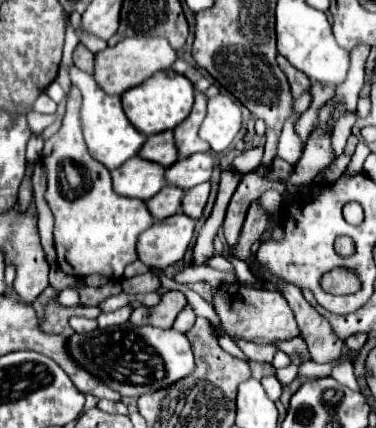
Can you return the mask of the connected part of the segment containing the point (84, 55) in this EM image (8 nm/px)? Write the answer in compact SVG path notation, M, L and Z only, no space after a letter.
M77 43L77 47L75 47L75 51L73 51L73 63L81 69L81 71L85 71L85 73L93 73L93 63L95 63L95 55L85 47L85 45L81 45L81 43Z

